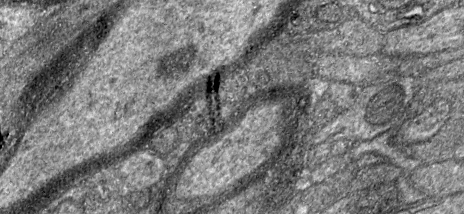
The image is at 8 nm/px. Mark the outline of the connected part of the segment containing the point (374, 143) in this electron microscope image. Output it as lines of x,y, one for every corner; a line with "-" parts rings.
390,131
371,140
353,142
349,151
349,161
356,161
366,153
376,153
385,157
388,162
400,167
405,173
411,173
422,165
421,160
405,154
393,144

